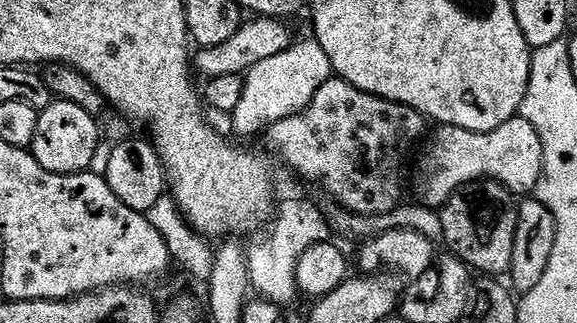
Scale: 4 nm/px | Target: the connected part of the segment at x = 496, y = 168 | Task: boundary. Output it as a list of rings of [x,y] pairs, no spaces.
[[[507,122],[497,129],[477,133],[476,131],[460,131],[443,129],[439,140],[431,147],[431,163],[435,168],[427,175],[426,206],[436,209],[440,200],[449,197],[465,183],[473,183],[481,179],[494,179],[516,196],[535,191],[535,182],[542,169],[541,141],[535,143],[538,135],[531,135],[533,125]]]

